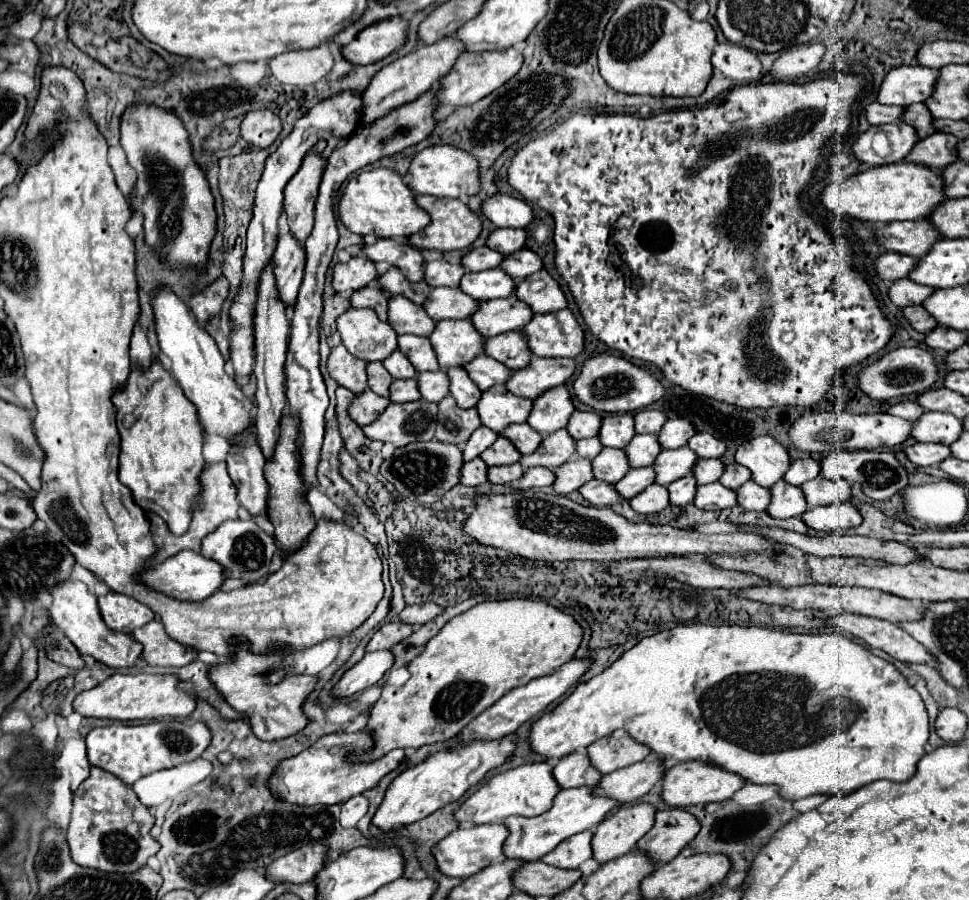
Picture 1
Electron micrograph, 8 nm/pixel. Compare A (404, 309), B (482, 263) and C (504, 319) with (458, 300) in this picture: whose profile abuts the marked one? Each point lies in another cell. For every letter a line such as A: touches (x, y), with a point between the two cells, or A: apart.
A: touches (428, 314)
B: apart
C: touches (474, 310)

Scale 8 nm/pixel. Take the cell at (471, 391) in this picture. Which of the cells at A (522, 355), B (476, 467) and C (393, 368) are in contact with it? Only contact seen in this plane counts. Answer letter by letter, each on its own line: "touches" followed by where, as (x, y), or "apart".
A: apart
B: apart
C: apart

